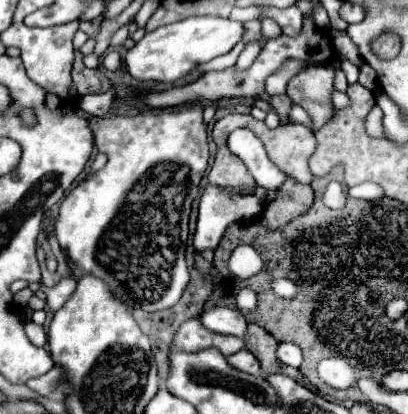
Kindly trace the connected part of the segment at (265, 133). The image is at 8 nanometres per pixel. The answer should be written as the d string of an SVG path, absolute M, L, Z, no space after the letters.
M226 115L222 117L220 121L214 123L214 131L212 135L230 135L234 125L240 125L240 127L246 127L250 129L252 133L258 135L258 139L266 145L266 151L272 159L280 159L280 169L286 171L290 177L294 177L296 181L302 181L302 183L310 183L314 179L314 175L310 173L308 169L308 159L312 157L312 153L316 151L316 137L310 129L306 129L304 125L296 125L296 123L288 123L288 125L280 125L276 129L268 129L264 121L258 121L254 119L252 115Z

